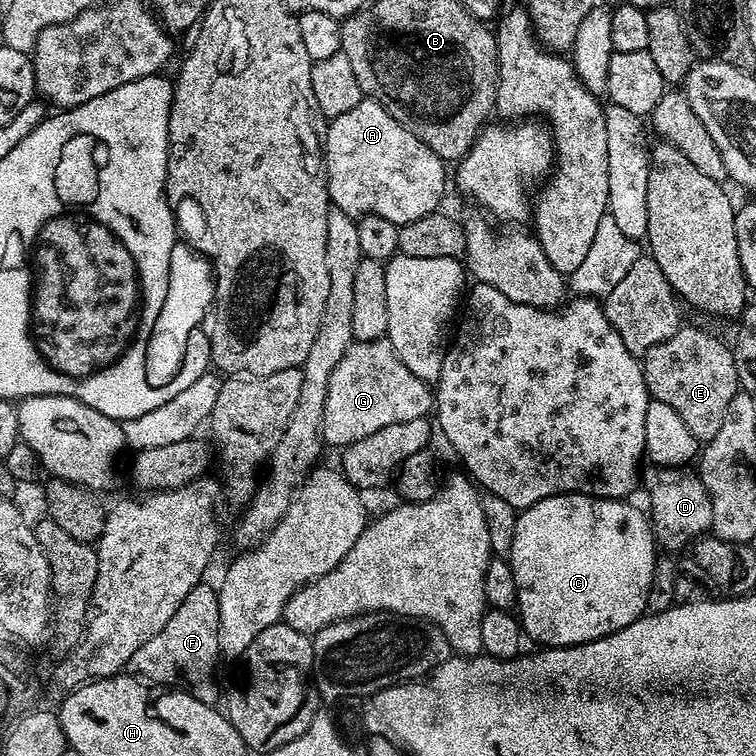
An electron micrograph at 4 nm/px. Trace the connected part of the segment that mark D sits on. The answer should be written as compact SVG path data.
M648 466L642 472L642 488L648 491L648 504L652 507L650 523L661 549L676 554L679 548L687 549L711 529L712 499L699 475L691 476L684 468Z

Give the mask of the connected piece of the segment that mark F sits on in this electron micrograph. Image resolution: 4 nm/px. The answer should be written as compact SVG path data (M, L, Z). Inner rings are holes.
M201 582L186 594L186 598L182 598L182 606L174 610L174 618L170 618L170 622L150 638L150 642L142 642L142 646L134 650L134 658L130 658L128 668L153 685L188 692L202 702L215 705L222 696L222 688L216 685L216 667L220 660L218 592L208 582Z

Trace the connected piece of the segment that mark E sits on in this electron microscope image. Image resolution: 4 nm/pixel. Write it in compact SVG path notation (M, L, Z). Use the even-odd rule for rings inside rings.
M681 326L674 338L666 338L643 353L642 363L651 399L674 406L697 440L707 442L718 434L730 402L741 391L734 354L727 343L724 345L712 332Z

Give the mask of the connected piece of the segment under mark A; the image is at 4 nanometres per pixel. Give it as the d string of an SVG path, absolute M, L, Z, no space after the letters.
M361 98L354 110L331 117L328 133L322 136L324 167L328 177L328 194L331 203L353 218L365 214L381 216L396 225L409 224L414 218L437 211L444 196L445 161L436 156L412 133L404 128L377 100Z

